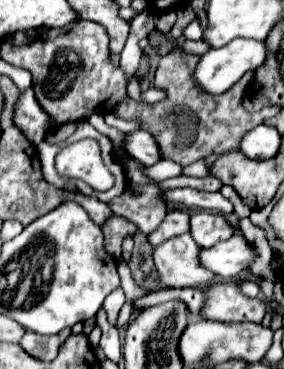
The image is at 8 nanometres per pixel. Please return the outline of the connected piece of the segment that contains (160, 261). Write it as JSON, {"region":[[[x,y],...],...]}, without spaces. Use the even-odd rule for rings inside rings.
{"region":[[[180,234],[152,250],[154,266],[160,272],[160,282],[168,288],[186,288],[186,286],[204,286],[214,274],[208,272],[198,260],[200,246],[192,240],[190,234]]]}

